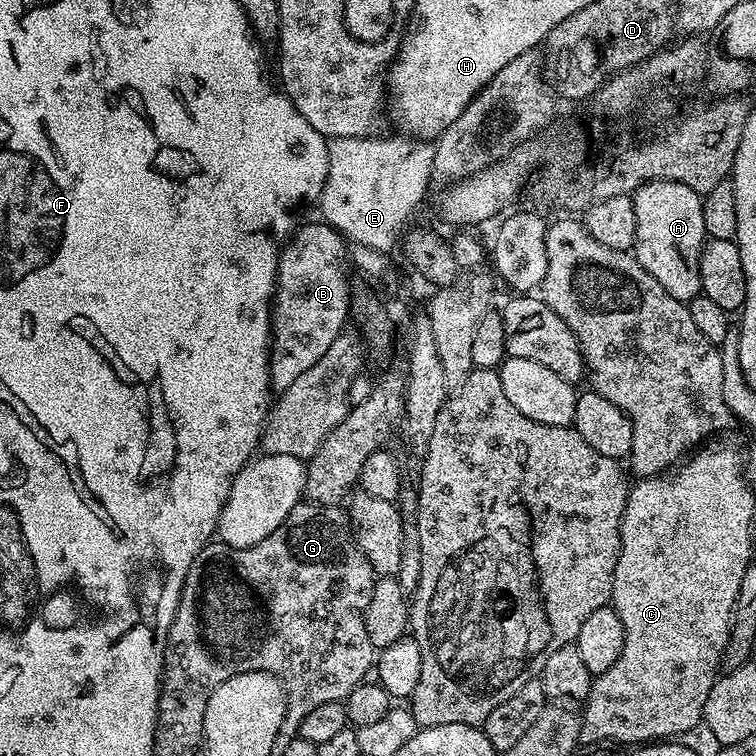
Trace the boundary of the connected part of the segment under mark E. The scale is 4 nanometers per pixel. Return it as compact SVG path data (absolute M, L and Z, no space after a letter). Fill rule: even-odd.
M401 135L382 138L383 136L375 137L360 137L356 138L330 138L327 148L327 180L324 183L323 190L318 197L318 205L322 210L321 216L325 223L332 225L338 229L347 239L354 240L353 243L362 245L367 248L372 248L380 253L389 253L389 249L395 244L396 236L400 230L400 226L409 218L410 214L415 210L416 206L421 202L428 186L432 184L432 170L434 162L434 154L436 153L435 145L431 141L417 140L415 138L403 138Z

